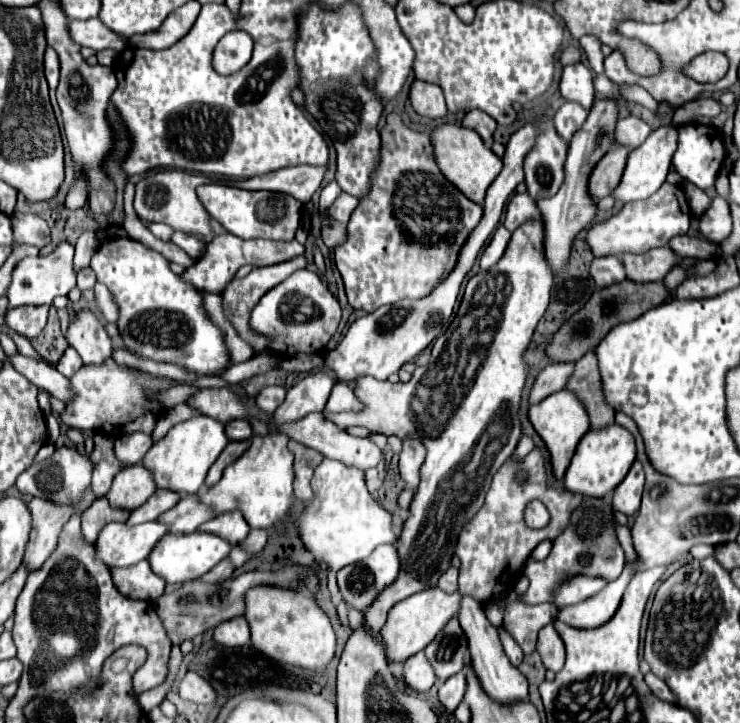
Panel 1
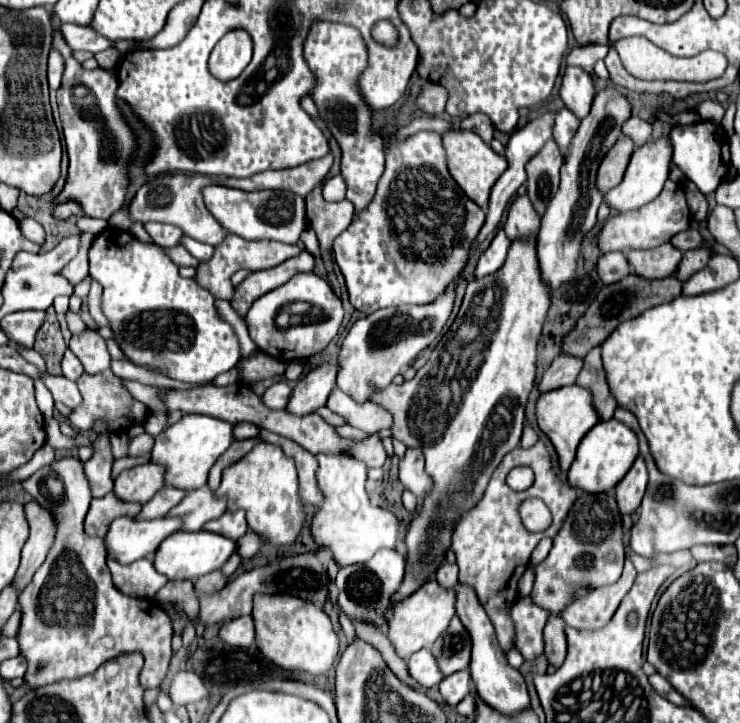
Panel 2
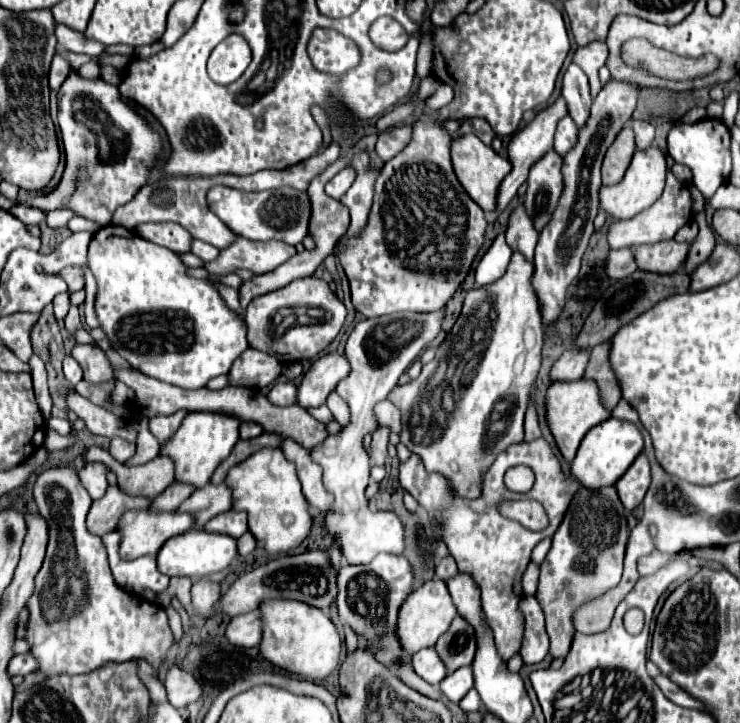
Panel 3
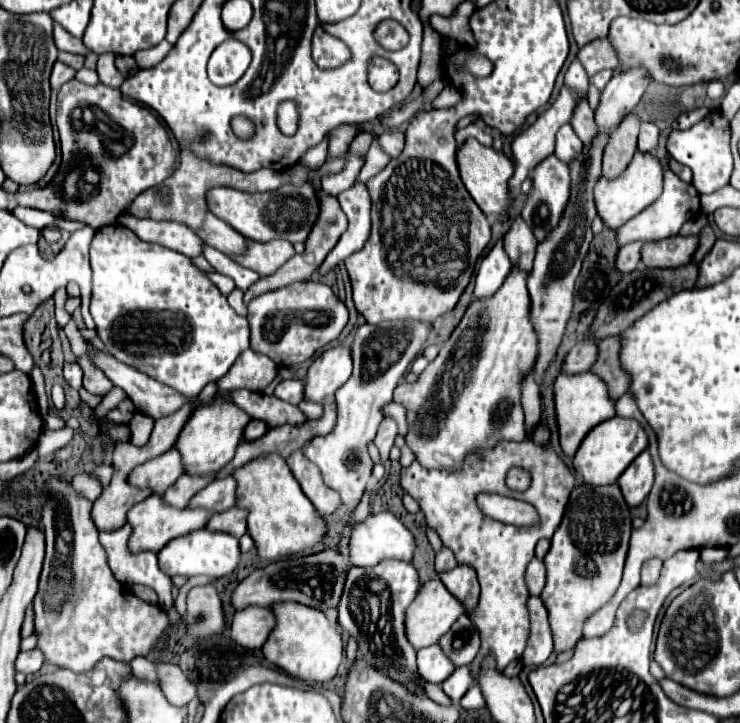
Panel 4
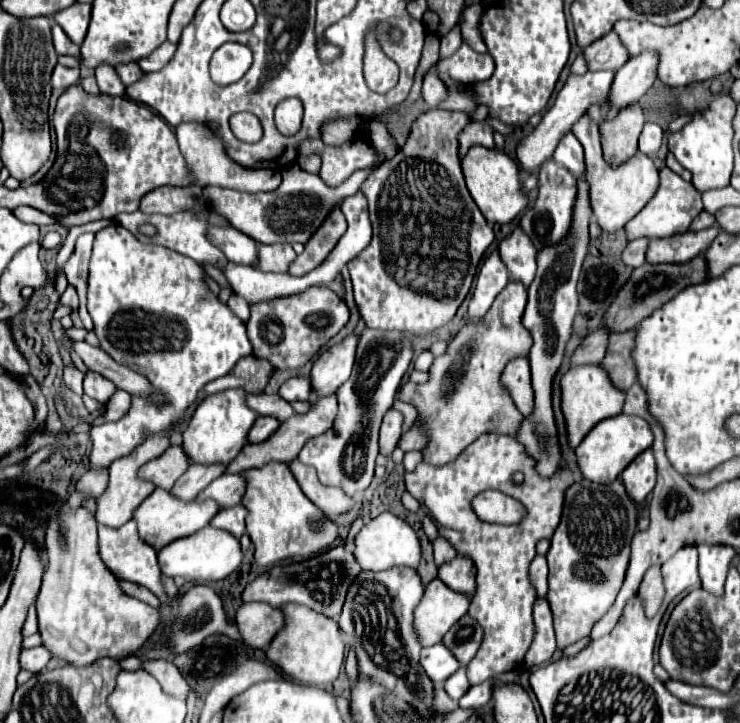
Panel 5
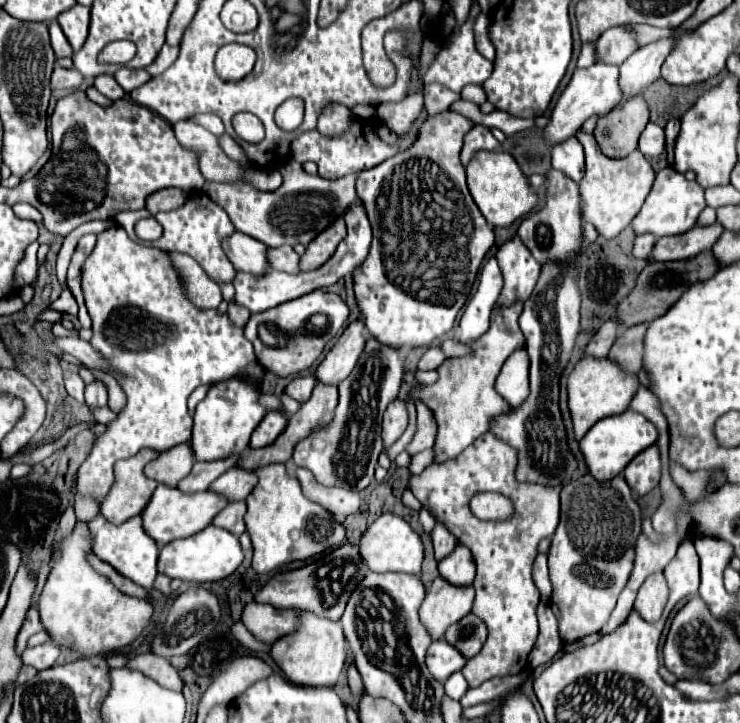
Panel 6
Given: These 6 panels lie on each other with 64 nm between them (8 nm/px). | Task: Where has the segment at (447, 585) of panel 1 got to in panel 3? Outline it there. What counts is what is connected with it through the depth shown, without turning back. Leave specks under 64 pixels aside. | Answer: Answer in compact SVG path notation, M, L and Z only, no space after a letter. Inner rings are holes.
M448 556L448 558L442 558L438 564L436 564L436 576L440 578L440 580L450 580L450 578L454 578L458 574L458 568L456 568L456 562L454 562L454 558L452 556Z

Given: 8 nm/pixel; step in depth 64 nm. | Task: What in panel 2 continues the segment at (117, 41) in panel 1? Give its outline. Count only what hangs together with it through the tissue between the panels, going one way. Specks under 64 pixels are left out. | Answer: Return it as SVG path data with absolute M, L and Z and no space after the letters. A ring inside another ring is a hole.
M62 24L60 26L66 42L74 48L74 50L88 50L92 54L102 52L106 48L112 48L114 42L110 38L104 38L100 32L96 32L90 24L86 26L78 26L78 24Z

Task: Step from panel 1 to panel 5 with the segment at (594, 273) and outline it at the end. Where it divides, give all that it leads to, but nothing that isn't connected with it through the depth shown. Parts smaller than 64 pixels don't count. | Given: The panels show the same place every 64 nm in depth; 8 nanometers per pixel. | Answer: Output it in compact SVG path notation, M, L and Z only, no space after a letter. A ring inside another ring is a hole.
M648 238L632 240L622 252L622 262L630 268L642 266L646 262L646 246L648 246Z

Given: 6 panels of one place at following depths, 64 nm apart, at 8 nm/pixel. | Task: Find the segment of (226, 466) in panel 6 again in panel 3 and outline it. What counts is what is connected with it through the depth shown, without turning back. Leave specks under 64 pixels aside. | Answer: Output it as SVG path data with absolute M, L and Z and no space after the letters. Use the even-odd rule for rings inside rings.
M172 482L160 496L156 496L152 500L150 508L152 510L162 510L162 512L172 512L190 496L190 492L194 492L194 486Z

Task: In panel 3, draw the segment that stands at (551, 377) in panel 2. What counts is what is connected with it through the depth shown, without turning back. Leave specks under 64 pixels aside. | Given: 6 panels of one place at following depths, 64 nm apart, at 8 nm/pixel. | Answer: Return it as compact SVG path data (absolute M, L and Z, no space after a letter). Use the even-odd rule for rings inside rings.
M576 348L566 350L554 362L554 366L550 370L550 382L572 382L572 380L580 380L584 376L586 362L588 362L588 352L586 350L576 350Z

